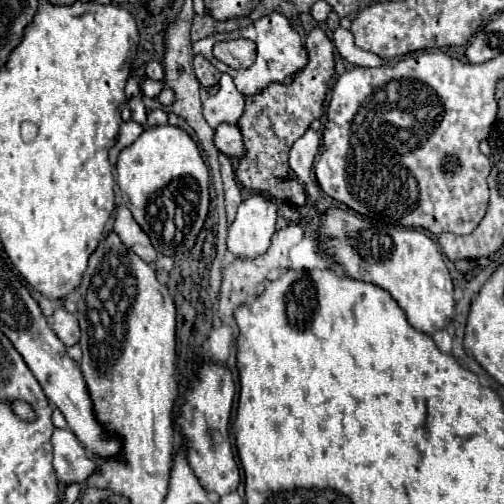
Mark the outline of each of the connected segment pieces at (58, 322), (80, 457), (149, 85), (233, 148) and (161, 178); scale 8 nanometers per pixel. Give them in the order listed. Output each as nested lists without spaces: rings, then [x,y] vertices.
[[[64,307],[56,309],[56,313],[54,313],[52,319],[50,319],[50,327],[52,327],[52,331],[58,335],[58,339],[60,339],[66,347],[78,343],[78,339],[80,339],[78,321],[76,321],[76,317],[74,317],[72,313],[68,313]]]
[[[54,429],[54,471],[60,483],[84,483],[90,475],[98,473],[98,461],[82,447],[70,429]]]
[[[144,79],[140,83],[140,91],[142,95],[146,97],[158,97],[158,93],[164,89],[164,83],[162,81],[150,81],[150,79]]]
[[[220,125],[216,129],[214,143],[218,145],[218,149],[224,155],[228,155],[232,159],[242,159],[246,155],[246,147],[244,147],[244,141],[242,141],[242,133],[234,125]]]
[[[170,123],[144,127],[142,135],[118,155],[116,183],[122,203],[154,241],[162,255],[182,255],[192,249],[208,213],[208,167],[194,139]]]

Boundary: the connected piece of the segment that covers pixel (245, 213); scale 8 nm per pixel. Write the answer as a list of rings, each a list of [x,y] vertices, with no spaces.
[[[250,193],[238,207],[236,221],[228,229],[228,251],[240,259],[262,255],[276,231],[278,203],[264,193]]]

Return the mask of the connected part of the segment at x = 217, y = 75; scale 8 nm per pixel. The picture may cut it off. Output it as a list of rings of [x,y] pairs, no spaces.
[[[194,57],[194,71],[196,71],[196,77],[198,77],[198,81],[203,88],[209,88],[218,83],[222,76],[222,73],[218,69],[214,69],[214,65],[208,63],[204,57]]]

